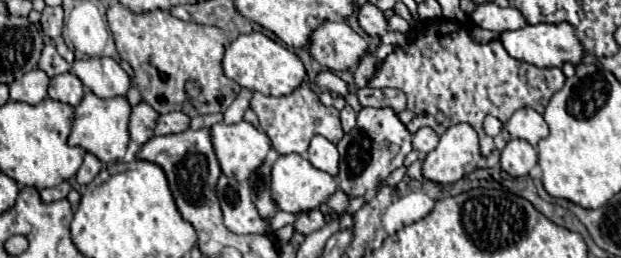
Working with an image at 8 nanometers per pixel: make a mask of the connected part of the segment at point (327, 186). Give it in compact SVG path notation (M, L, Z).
M299 154L279 156L279 160L273 166L271 178L273 178L271 190L273 190L273 198L279 206L279 210L293 212L293 214L319 208L337 190L337 182L333 176L329 176L323 170L317 170L309 160L303 160L303 156L299 156Z

